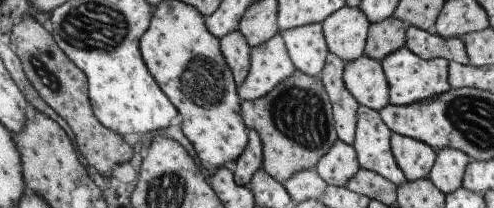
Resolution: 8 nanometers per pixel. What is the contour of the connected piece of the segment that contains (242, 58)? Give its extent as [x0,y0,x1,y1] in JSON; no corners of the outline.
[220,29,250,86]

